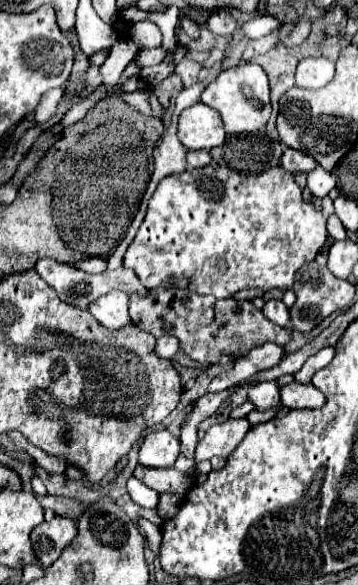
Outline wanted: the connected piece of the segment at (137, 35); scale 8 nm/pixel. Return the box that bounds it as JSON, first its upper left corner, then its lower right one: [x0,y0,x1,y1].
[131,21,163,49]

